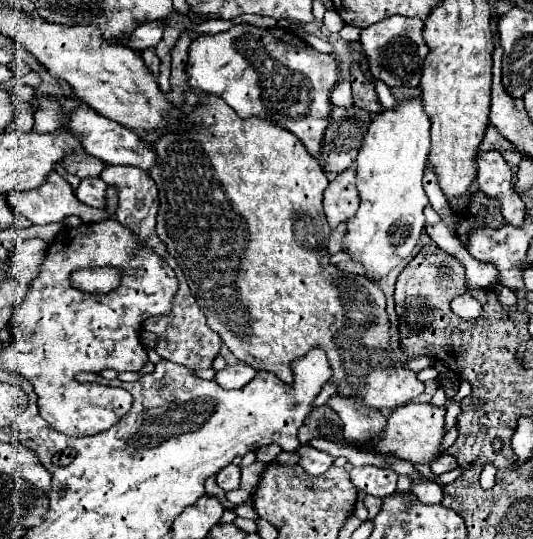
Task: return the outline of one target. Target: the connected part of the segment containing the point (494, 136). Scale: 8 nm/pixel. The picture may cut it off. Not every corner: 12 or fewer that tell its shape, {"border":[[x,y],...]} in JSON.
{"border":[[488,125],[480,151],[514,149],[494,125]]}

